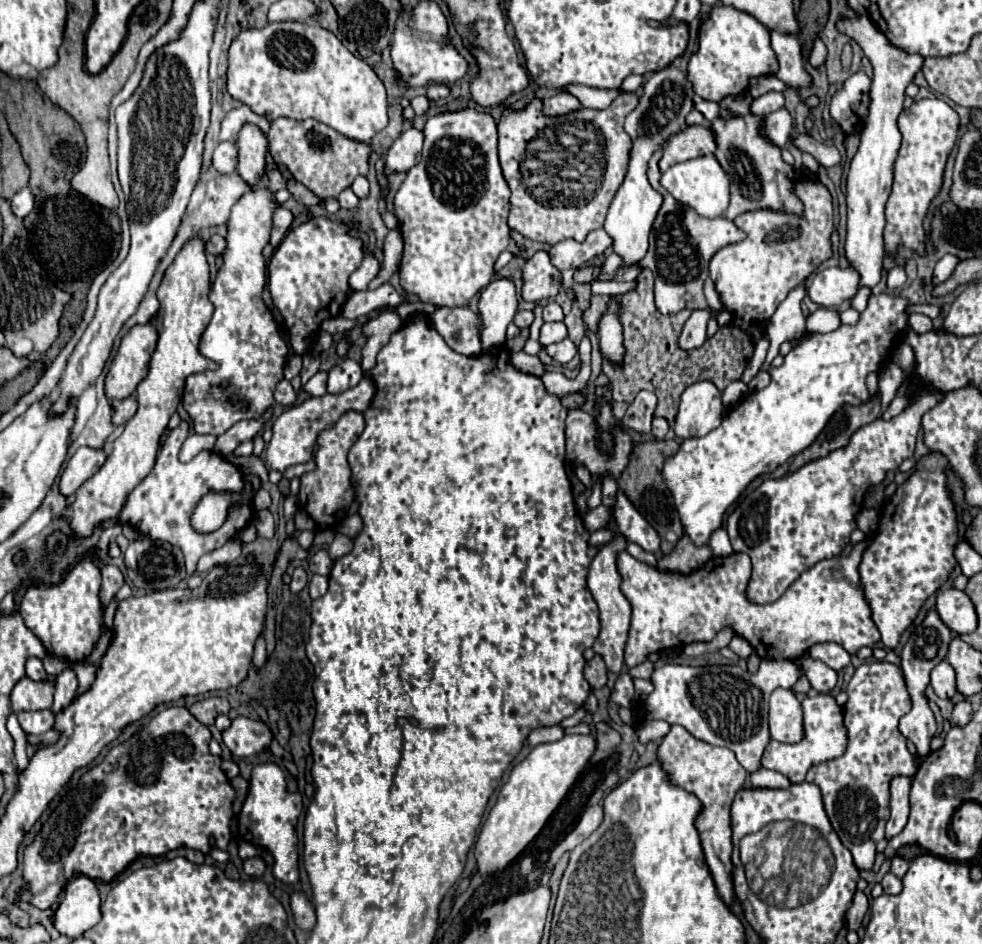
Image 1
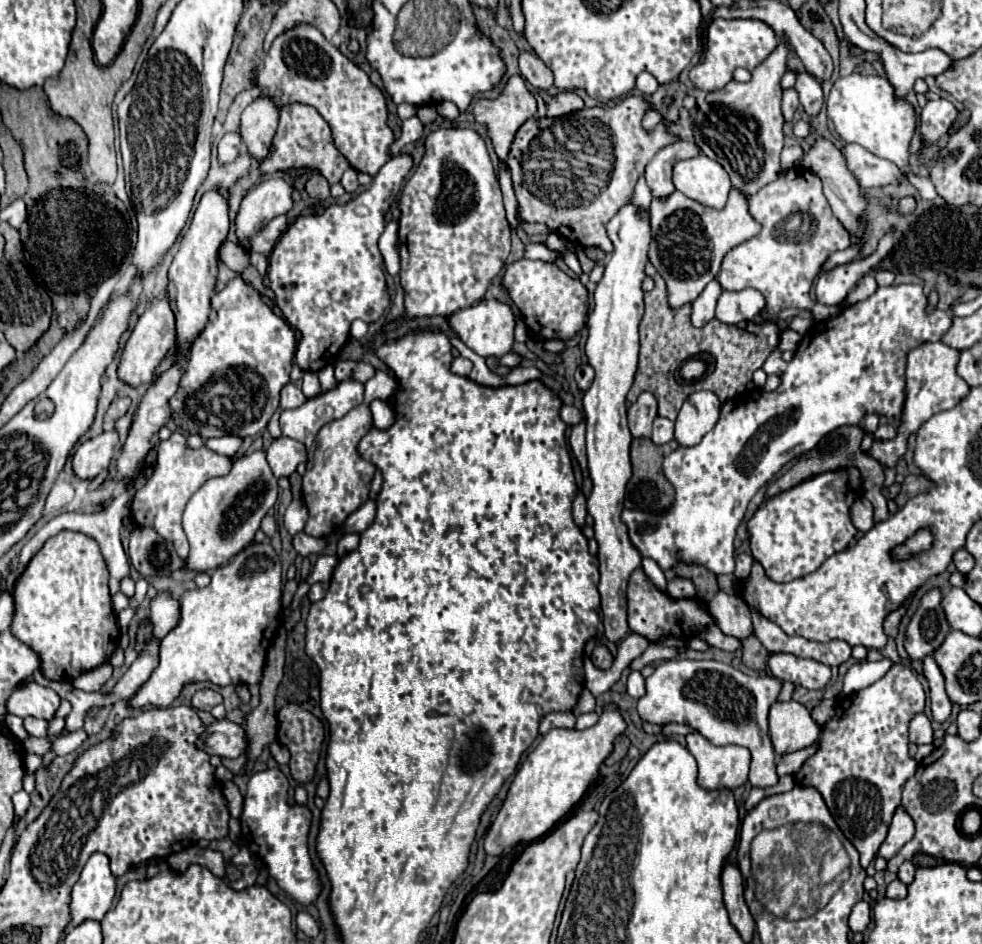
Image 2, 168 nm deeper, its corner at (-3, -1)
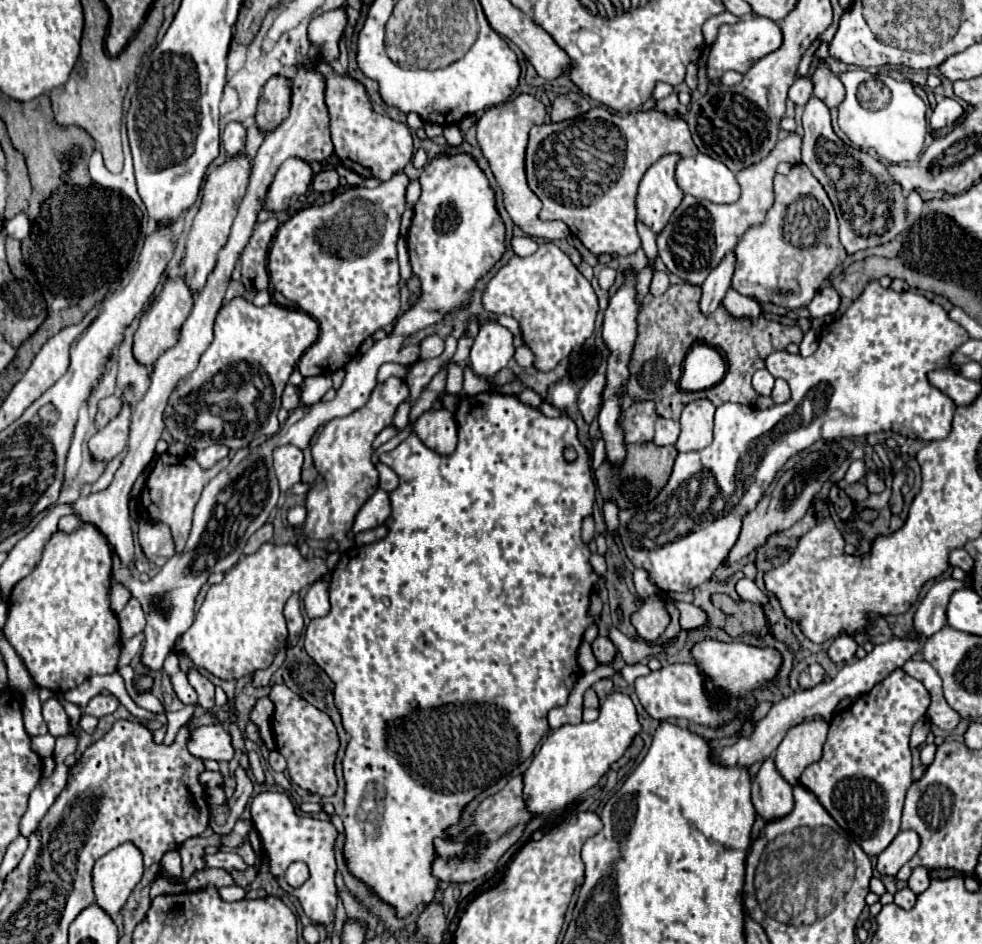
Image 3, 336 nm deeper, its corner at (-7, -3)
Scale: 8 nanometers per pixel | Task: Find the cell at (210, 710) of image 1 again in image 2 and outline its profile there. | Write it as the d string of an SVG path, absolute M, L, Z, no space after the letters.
M198 690L192 696L192 706L198 708L198 710L210 712L216 704L222 704L222 696L218 692L214 692L214 690Z

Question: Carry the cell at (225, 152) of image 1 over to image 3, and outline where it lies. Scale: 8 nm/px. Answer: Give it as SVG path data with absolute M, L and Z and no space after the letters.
M230 122L224 128L222 144L224 144L224 148L226 148L226 152L228 152L230 158L238 156L244 150L244 144L246 144L246 130L244 130L244 126L236 124L236 122Z

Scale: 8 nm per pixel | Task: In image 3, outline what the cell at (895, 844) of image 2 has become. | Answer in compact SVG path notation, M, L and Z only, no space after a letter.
M902 830L890 842L890 846L878 856L878 872L896 876L896 872L916 854L920 846L920 836L914 830Z

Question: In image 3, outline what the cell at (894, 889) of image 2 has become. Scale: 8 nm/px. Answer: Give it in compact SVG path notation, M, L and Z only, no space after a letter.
M902 888L894 894L894 902L900 906L900 908L912 908L914 902L916 902L916 894L910 890L910 888Z

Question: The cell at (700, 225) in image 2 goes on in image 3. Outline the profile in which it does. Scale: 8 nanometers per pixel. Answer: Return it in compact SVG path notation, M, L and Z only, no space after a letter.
M790 134L786 140L780 140L776 148L760 162L737 173L737 182L742 189L740 200L728 206L710 204L694 196L684 196L682 204L676 208L664 230L658 234L658 252L668 272L676 274L680 280L702 286L710 270L714 270L728 252L732 252L738 240L752 226L764 224L764 214L772 206L772 178L776 174L778 162L800 162L800 144L798 134Z

